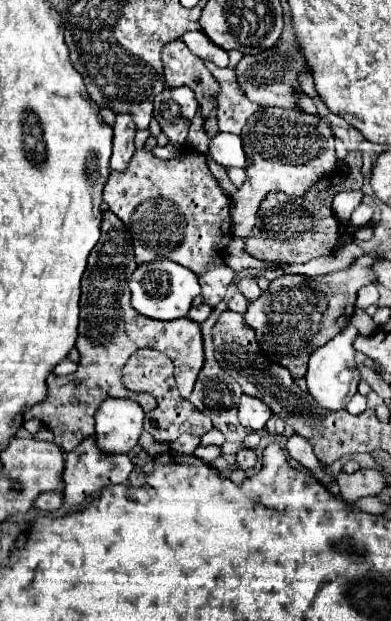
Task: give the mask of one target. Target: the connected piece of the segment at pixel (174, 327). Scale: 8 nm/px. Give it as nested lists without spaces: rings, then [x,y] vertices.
[[[109,209],[103,213],[103,227],[97,245],[89,255],[87,269],[81,279],[81,325],[77,337],[77,351],[79,351],[79,367],[75,373],[57,377],[49,375],[47,379],[47,399],[33,405],[25,411],[23,421],[39,419],[55,433],[55,443],[67,453],[77,447],[77,443],[95,433],[93,415],[101,401],[107,397],[125,397],[141,403],[143,411],[149,413],[157,403],[147,393],[133,393],[121,387],[121,367],[127,359],[143,347],[157,349],[165,353],[175,365],[175,379],[179,393],[187,399],[189,391],[193,391],[193,383],[201,371],[203,363],[203,341],[201,341],[201,327],[199,323],[181,317],[169,323],[145,319],[137,315],[129,303],[129,277],[137,269],[131,245],[131,233],[125,229],[123,221],[111,213]]]

